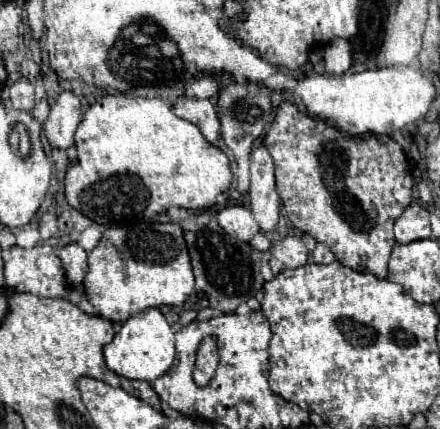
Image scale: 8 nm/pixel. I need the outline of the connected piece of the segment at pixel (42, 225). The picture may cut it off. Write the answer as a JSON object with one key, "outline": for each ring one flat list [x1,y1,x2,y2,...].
{"outline":[[44,213,38,223,38,231,42,239,50,239,56,233,56,215,54,213]]}

